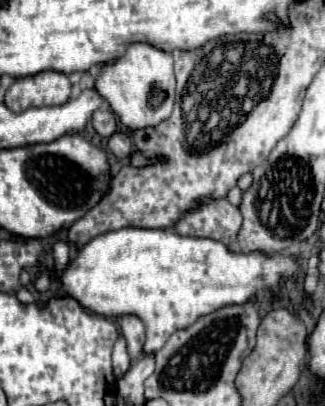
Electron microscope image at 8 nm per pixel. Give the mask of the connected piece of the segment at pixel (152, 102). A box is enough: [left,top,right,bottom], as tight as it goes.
[95,43,175,131]

